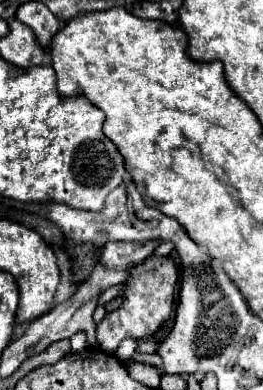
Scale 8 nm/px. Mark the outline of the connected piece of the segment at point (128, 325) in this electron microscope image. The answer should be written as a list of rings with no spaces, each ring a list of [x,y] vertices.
[[[152,252],[150,258],[144,260],[144,264],[134,266],[134,270],[124,282],[126,288],[122,292],[124,298],[122,306],[118,310],[107,313],[102,305],[98,305],[94,311],[94,322],[98,324],[102,321],[96,326],[96,338],[102,350],[114,352],[124,338],[148,338],[156,334],[162,328],[162,324],[172,318],[178,282],[180,282],[180,270],[170,256],[156,256]]]

